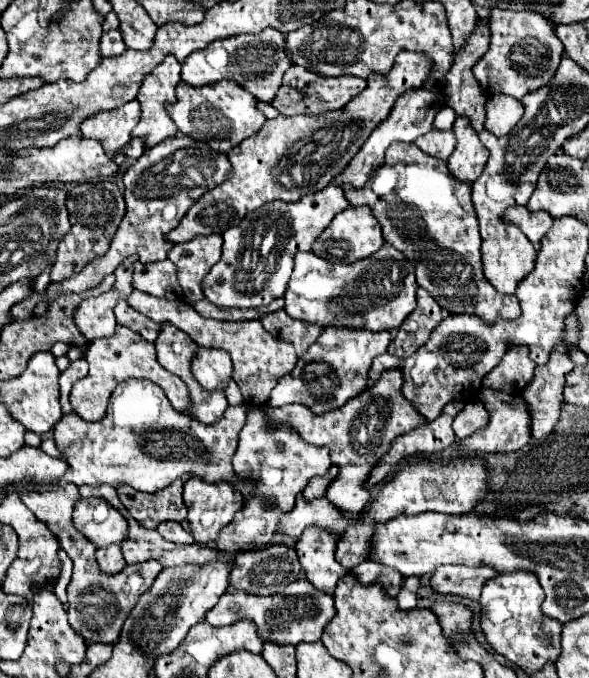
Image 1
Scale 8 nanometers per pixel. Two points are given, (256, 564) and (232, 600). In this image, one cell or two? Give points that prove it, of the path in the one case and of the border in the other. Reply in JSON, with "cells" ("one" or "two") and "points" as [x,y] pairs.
{"cells":"two","points":[[230,589],[243,590],[247,591],[247,593],[263,596]]}

